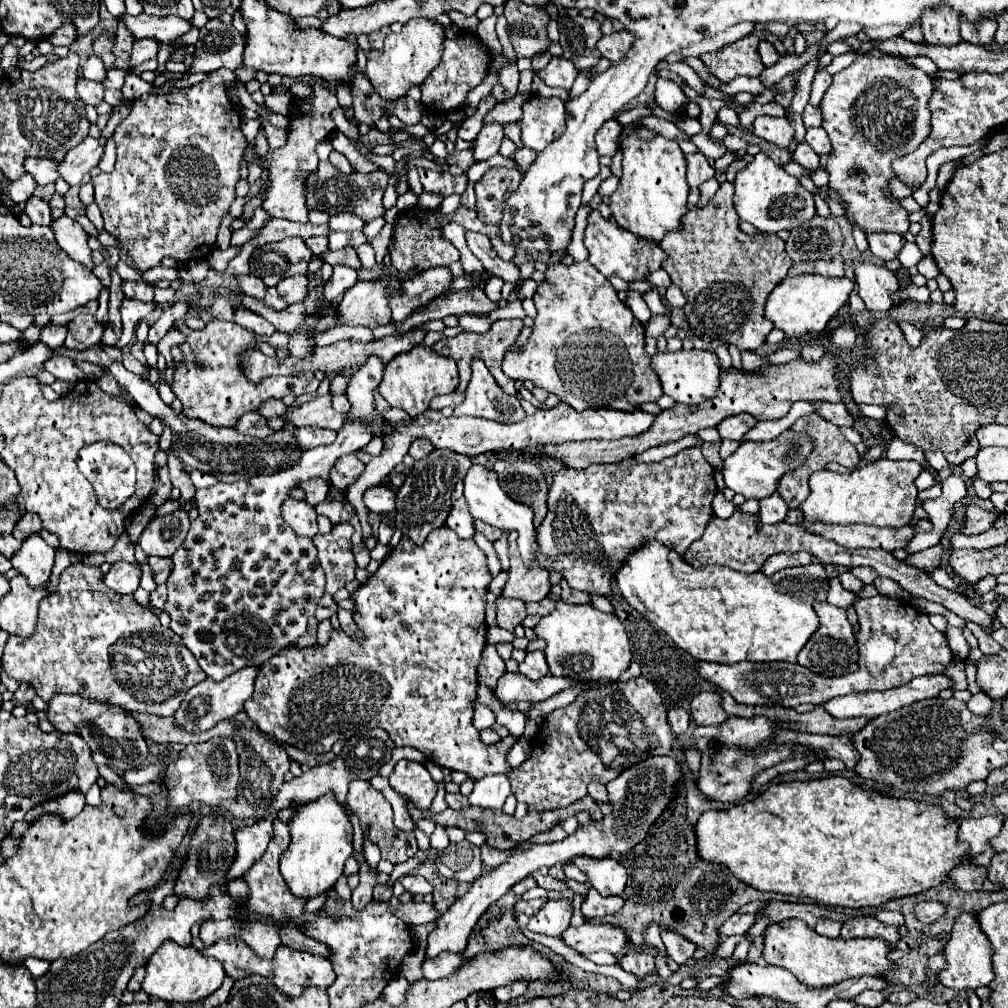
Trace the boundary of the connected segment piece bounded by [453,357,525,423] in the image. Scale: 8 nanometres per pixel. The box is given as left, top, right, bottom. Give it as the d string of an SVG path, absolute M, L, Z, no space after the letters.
M479 357L471 361L471 381L465 389L465 401L453 409L453 415L471 415L493 419L499 423L515 423L525 419L525 411L517 397L507 395Z

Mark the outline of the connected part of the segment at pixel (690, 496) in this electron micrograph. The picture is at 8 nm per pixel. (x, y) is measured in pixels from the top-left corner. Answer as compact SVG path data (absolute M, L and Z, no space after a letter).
M699 447L685 449L675 457L667 457L657 463L639 463L629 457L609 465L591 465L589 469L561 469L553 475L547 499L549 511L537 529L537 559L545 569L561 573L569 587L585 593L609 595L611 579L615 577L621 561L643 541L663 541L663 545L683 555L687 547L703 535L709 519L713 517L711 501L715 493L713 467L705 461Z

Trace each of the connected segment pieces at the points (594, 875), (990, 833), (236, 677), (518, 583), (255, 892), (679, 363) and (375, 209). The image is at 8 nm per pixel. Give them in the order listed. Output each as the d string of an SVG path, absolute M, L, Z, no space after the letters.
M575 857L573 863L587 873L589 885L595 887L601 895L621 895L627 883L625 867L613 857Z
M991 815L979 819L963 819L959 825L959 839L969 843L969 853L973 857L971 863L975 865L989 865L991 859L997 855L991 847L991 839L1001 833L1005 815Z
M251 665L251 667L245 667L245 669L225 677L223 681L215 681L215 679L207 677L205 681L201 681L199 685L189 689L189 693L185 695L185 701L181 703L181 707L177 709L177 713L173 717L189 733L207 731L213 725L217 725L219 721L235 717L239 711L243 711L243 701L253 695L253 683L255 683L257 673L259 673L259 667Z
M517 531L509 533L509 557L511 557L511 569L509 569L509 581L501 595L521 599L521 601L541 601L549 589L549 573L541 569L537 563L525 565L517 551Z
M275 819L273 829L275 829L275 835L273 835L267 851L257 861L257 865L253 865L253 869L249 869L243 875L245 883L249 885L249 897L243 903L243 907L249 913L255 913L255 915L267 915L267 917L301 917L303 915L303 907L305 907L307 901L301 899L301 897L295 897L289 891L289 887L285 885L285 881L283 881L281 873L279 873L279 857L281 857L281 853L289 845L289 827L287 827L287 823L281 823L279 819Z
M681 349L675 353L657 353L655 357L651 357L651 367L655 369L655 373L659 375L663 393L673 397L677 403L685 403L685 405L699 405L705 399L713 397L717 393L719 387L719 375L721 375L721 363L715 351L709 349Z
M319 161L317 173L313 173L313 177L309 177L307 181L307 189L309 189L309 209L321 209L327 213L335 213L337 211L351 211L357 217L361 217L365 223L371 223L377 217L385 215L385 207L381 203L383 199L383 189L387 187L389 177L383 171L373 171L373 173L351 173L345 175L341 173L337 167L333 167L329 161Z

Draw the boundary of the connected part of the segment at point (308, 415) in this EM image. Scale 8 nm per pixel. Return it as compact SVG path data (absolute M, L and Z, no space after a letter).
M331 395L315 397L293 411L285 411L281 417L285 419L285 423L293 425L295 429L299 429L299 427L323 427L323 429L337 431L337 429L341 429L341 421L345 421L345 415L337 413L331 407Z

